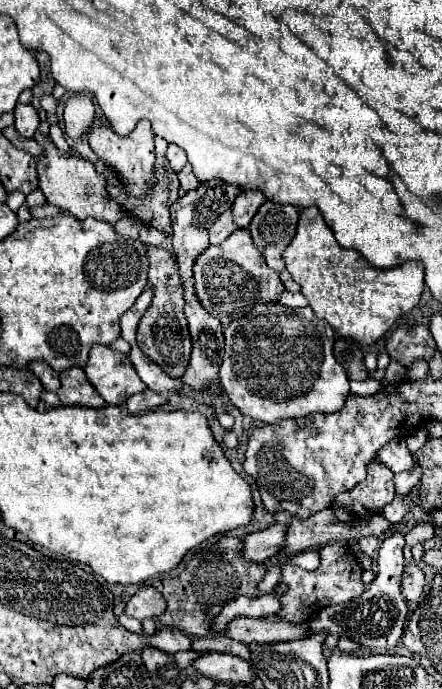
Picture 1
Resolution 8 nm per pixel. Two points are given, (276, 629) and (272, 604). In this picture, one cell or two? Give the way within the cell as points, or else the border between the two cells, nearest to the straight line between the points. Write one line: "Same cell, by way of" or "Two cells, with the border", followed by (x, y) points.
Two cells, with the border (216, 633), (217, 631), (226, 628), (230, 620), (233, 620), (234, 618), (240, 616), (260, 618), (260, 616), (277, 614)

